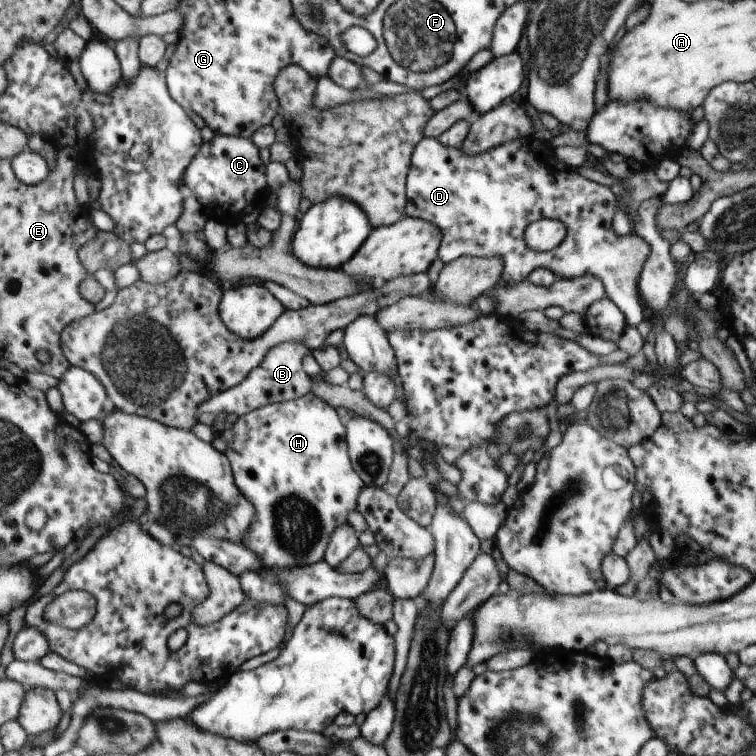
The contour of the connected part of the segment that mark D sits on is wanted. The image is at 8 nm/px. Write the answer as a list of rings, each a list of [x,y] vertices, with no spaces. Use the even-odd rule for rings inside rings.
[[[533,136],[529,140],[517,138],[473,156],[463,154],[459,147],[445,147],[436,139],[424,137],[414,148],[414,156],[410,160],[409,175],[406,177],[406,200],[407,217],[425,220],[441,230],[442,241],[437,257],[443,265],[463,256],[495,256],[503,262],[502,280],[507,285],[526,280],[535,268],[547,268],[555,274],[556,279],[580,278],[589,274],[601,280],[604,297],[609,298],[619,313],[623,314],[626,327],[636,327],[641,320],[646,319],[636,285],[639,272],[649,256],[649,246],[634,232],[615,238],[611,220],[615,214],[617,197],[613,196],[611,189],[581,178],[577,172],[573,172],[573,166],[559,162],[547,144],[535,140]],[[540,219],[559,220],[565,228],[565,236],[559,246],[546,252],[527,248],[523,240],[525,228]]]

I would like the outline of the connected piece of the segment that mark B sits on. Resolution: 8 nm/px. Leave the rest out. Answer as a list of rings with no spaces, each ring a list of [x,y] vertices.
[[[301,342],[277,344],[277,346],[271,348],[270,352],[267,352],[266,360],[263,360],[261,366],[255,368],[255,371],[252,371],[250,376],[243,380],[242,384],[211,398],[199,408],[199,414],[211,413],[217,415],[224,412],[241,417],[253,412],[253,410],[271,404],[288,402],[306,396],[312,392],[313,388],[311,378],[304,368],[304,360],[312,352],[311,348],[307,348]]]

